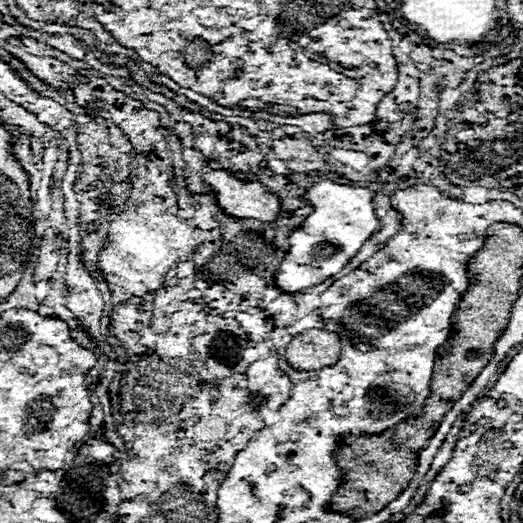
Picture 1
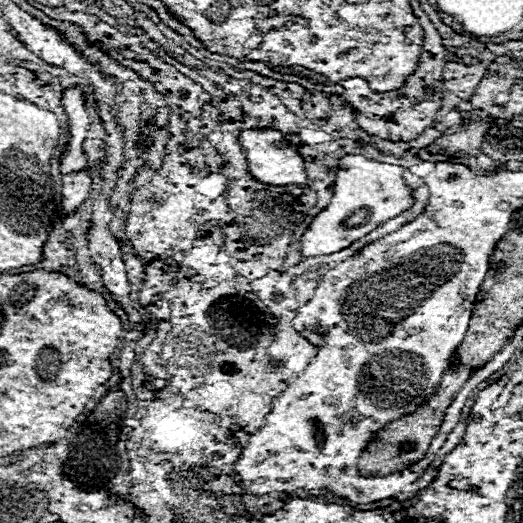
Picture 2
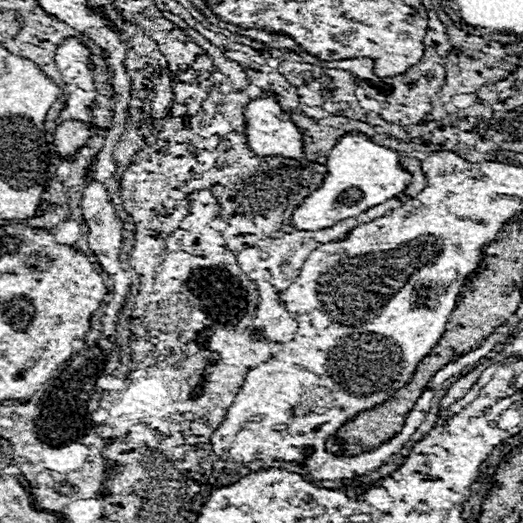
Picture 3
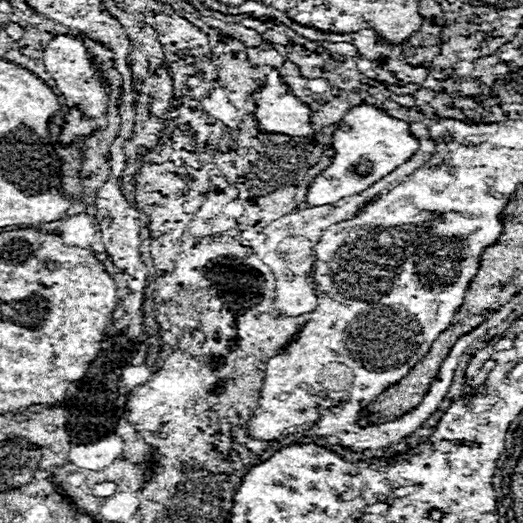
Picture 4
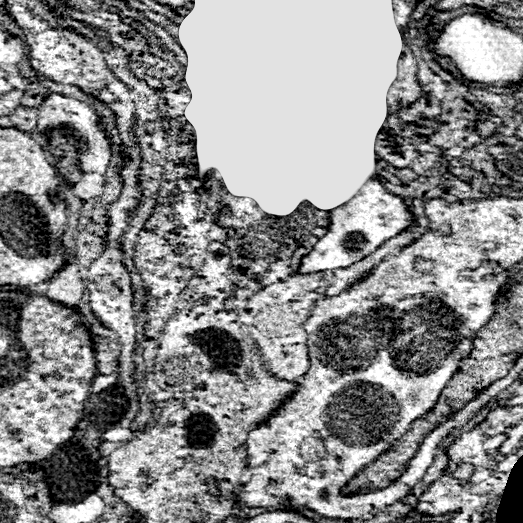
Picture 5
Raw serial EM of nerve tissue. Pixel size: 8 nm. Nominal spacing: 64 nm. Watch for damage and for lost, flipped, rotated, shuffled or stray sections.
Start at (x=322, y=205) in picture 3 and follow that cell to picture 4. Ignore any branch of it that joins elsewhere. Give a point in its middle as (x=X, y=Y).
(x=369, y=143)

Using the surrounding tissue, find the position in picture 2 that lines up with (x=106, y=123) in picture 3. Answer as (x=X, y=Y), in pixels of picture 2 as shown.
(x=115, y=161)

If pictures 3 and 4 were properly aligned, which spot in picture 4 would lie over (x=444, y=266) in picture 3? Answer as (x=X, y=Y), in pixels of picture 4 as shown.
(x=452, y=233)

